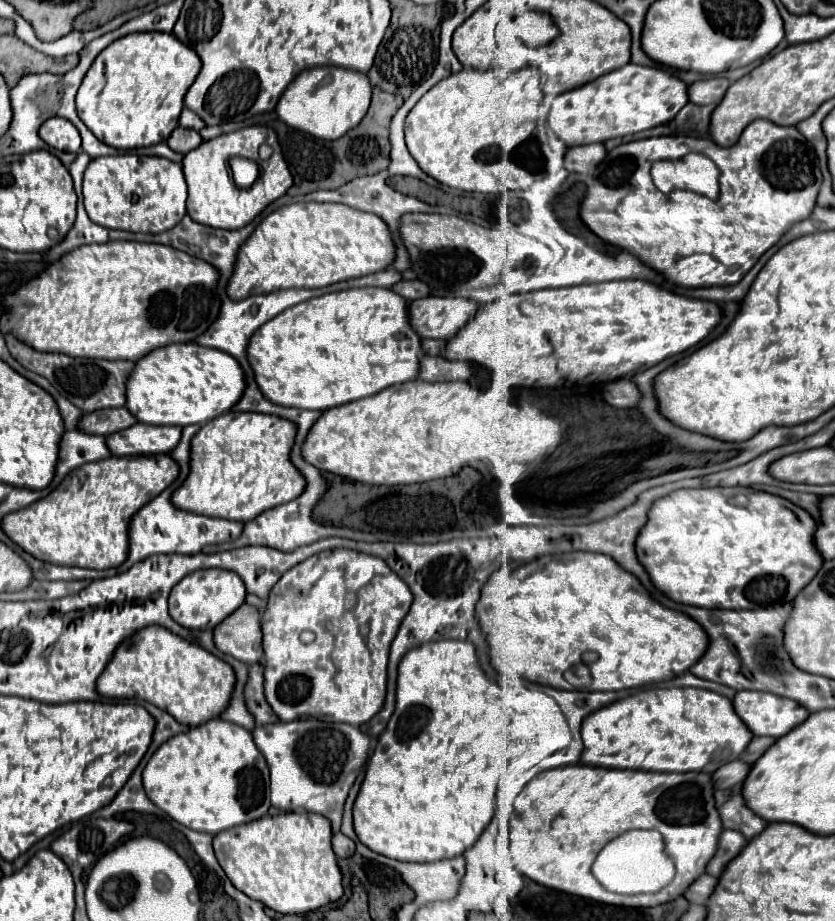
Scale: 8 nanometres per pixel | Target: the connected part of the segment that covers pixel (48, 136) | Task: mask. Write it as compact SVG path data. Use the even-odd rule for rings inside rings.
M66 118L46 120L40 128L40 136L48 146L56 150L64 150L64 152L80 150L80 134L74 128L74 124L70 124Z

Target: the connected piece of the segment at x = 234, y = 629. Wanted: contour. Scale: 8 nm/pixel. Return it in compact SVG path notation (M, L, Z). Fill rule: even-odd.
M242 604L222 624L214 628L214 644L222 654L228 654L244 664L262 660L262 630L260 614L254 606Z

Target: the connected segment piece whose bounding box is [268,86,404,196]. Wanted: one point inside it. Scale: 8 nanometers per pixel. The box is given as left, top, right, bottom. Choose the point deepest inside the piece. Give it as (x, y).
(316, 164)

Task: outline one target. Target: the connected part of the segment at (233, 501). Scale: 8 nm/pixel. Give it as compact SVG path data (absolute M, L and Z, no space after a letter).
M228 412L222 414L208 424L204 424L198 434L192 438L190 448L190 474L182 482L178 490L172 494L172 504L182 510L190 510L194 514L232 514L228 520L238 522L250 522L264 510L270 510L278 504L290 502L296 496L302 494L306 482L302 474L294 470L290 464L290 446L294 442L296 426L290 420L284 420L280 416L270 414L258 414L258 412Z

